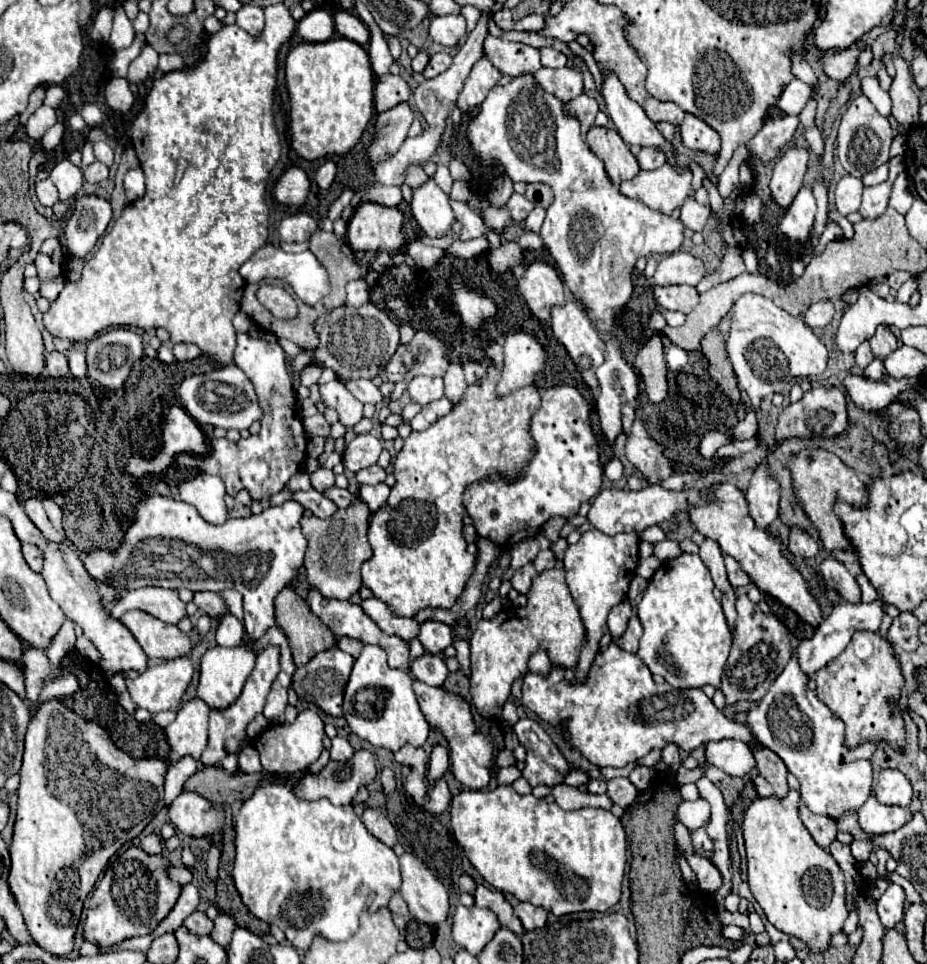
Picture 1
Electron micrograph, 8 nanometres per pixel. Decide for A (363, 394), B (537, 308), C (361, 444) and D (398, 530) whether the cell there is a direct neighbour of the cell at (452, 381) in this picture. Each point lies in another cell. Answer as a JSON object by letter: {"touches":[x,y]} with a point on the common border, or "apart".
{"A":"apart","B":"apart","C":"apart","D":{"touches":[461,395]}}

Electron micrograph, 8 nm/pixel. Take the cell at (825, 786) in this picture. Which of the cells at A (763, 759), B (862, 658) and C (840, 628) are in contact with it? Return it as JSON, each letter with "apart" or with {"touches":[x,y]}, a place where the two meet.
{"A":{"touches":[776,755]},"B":{"touches":[836,715]},"C":{"touches":[800,666]}}

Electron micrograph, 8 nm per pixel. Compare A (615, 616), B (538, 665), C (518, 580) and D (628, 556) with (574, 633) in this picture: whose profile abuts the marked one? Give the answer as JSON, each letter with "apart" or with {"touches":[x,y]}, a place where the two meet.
{"A":"apart","B":{"touches":[535,651]},"C":{"touches":[531,583]},"D":{"touches":[578,613]}}

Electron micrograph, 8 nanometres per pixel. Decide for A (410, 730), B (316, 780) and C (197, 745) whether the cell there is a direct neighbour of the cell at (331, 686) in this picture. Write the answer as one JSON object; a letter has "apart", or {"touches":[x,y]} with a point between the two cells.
{"A":{"touches":[345,687]},"B":"apart","C":"apart"}

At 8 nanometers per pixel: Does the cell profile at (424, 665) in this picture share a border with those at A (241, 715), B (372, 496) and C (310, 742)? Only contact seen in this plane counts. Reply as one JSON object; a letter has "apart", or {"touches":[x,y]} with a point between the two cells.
{"A":"apart","B":"apart","C":"apart"}

